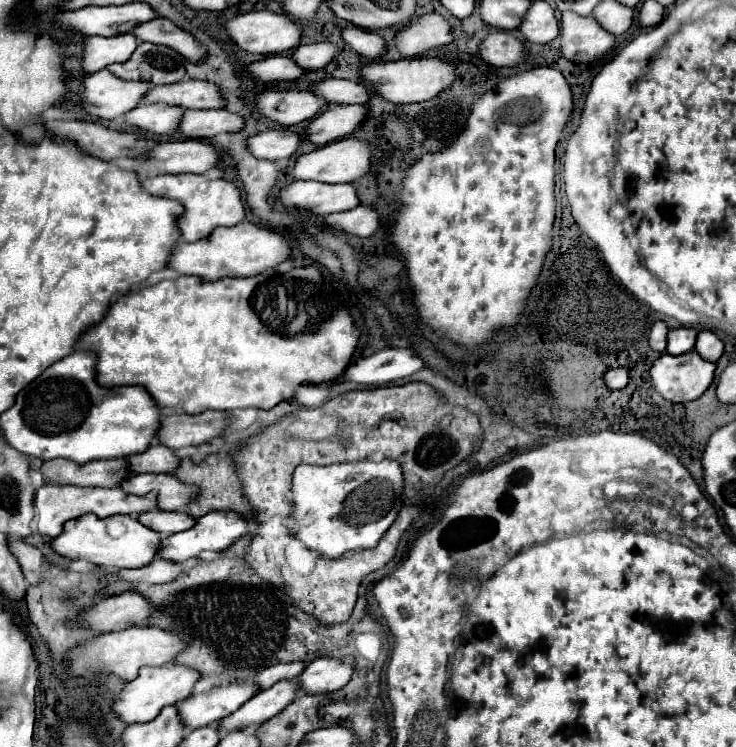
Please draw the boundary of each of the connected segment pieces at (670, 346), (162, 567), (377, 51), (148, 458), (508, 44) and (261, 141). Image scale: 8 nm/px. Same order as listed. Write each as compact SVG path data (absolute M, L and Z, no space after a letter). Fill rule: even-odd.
M675 328L669 332L667 338L667 352L669 354L685 354L689 350L695 348L695 340L697 340L697 330L695 328Z
M155 558L151 566L143 566L143 570L121 570L119 578L127 582L147 582L147 584L163 584L175 580L183 572L181 566L177 566L171 560Z
M355 26L343 28L343 40L345 40L355 52L359 52L361 56L365 56L365 58L369 58L369 60L379 58L379 56L387 50L385 40L383 40L377 32L369 32L369 30L355 28Z
M153 444L147 448L147 452L141 452L141 454L135 454L135 458L129 458L129 462L135 474L141 474L141 472L173 474L179 468L181 458L175 454L175 450L163 444Z
M497 30L489 34L481 44L481 58L497 68L513 68L523 62L525 48L519 38L515 38L511 32Z
M267 130L247 140L247 148L253 156L263 160L287 160L301 146L301 136L291 130Z

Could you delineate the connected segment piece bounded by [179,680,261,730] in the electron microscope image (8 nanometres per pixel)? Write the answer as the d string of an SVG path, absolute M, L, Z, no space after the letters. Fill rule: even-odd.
M255 680L229 682L225 686L211 688L203 694L195 694L179 704L179 714L189 730L207 726L211 722L219 722L221 718L239 710L247 700L251 700L259 692L259 684Z

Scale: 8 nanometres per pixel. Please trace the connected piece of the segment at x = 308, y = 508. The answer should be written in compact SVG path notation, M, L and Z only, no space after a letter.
M359 460L349 464L331 466L307 466L301 464L293 474L293 518L299 522L295 536L309 548L321 552L325 558L339 558L345 552L375 548L383 534L393 526L403 508L403 470L395 460Z

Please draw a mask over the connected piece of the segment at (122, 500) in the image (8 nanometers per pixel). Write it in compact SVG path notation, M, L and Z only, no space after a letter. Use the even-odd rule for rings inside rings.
M47 484L35 492L35 514L37 514L37 530L49 538L57 538L63 532L65 522L79 518L83 514L95 514L97 518L107 518L115 514L127 514L139 518L139 514L157 510L157 494L133 496L125 494L119 486L113 488L81 488L81 486L57 486Z

